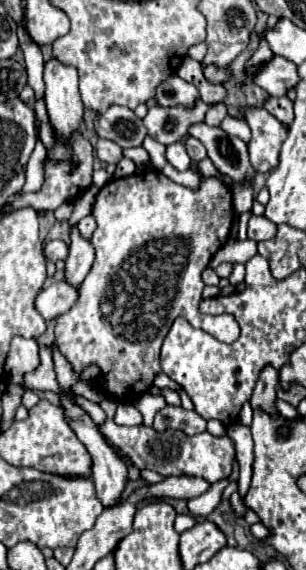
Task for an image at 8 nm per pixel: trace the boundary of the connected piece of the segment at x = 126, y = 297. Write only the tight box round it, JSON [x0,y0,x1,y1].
[54,170,240,398]

